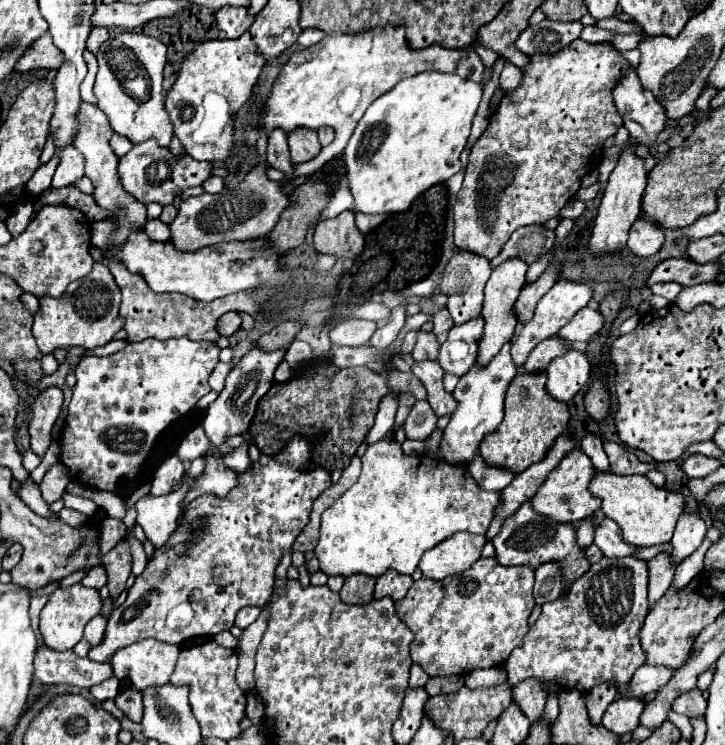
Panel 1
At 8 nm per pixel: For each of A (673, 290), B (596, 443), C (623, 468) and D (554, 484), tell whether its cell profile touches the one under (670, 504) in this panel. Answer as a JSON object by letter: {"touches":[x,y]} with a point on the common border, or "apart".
{"A":"apart","B":{"touches":[601,469]},"C":{"touches":[627,474]},"D":{"touches":[592,494]}}

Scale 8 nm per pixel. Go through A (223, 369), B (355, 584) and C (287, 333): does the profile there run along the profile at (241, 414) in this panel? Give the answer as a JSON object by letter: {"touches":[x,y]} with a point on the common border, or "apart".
{"A":{"touches":[225,379]},"B":"apart","C":{"touches":[271,349]}}

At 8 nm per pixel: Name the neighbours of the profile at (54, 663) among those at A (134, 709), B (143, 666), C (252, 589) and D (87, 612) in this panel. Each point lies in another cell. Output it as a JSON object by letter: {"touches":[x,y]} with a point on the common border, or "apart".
{"A":"apart","B":{"touches":[111,667]},"C":{"touches":[97,661]},"D":{"touches":[57,649]}}

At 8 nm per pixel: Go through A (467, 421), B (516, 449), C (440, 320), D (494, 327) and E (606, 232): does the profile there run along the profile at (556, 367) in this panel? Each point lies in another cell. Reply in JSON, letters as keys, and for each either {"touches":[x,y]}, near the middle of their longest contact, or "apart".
{"A":"apart","B":{"touches":[550,393]},"C":"apart","D":"apart","E":"apart"}

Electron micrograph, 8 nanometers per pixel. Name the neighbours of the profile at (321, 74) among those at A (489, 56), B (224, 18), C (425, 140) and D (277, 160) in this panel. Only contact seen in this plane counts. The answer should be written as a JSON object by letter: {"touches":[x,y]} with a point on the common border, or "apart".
{"A":{"touches":[478,56]},"B":"apart","C":{"touches":[396,84]},"D":{"touches":[279,127]}}

